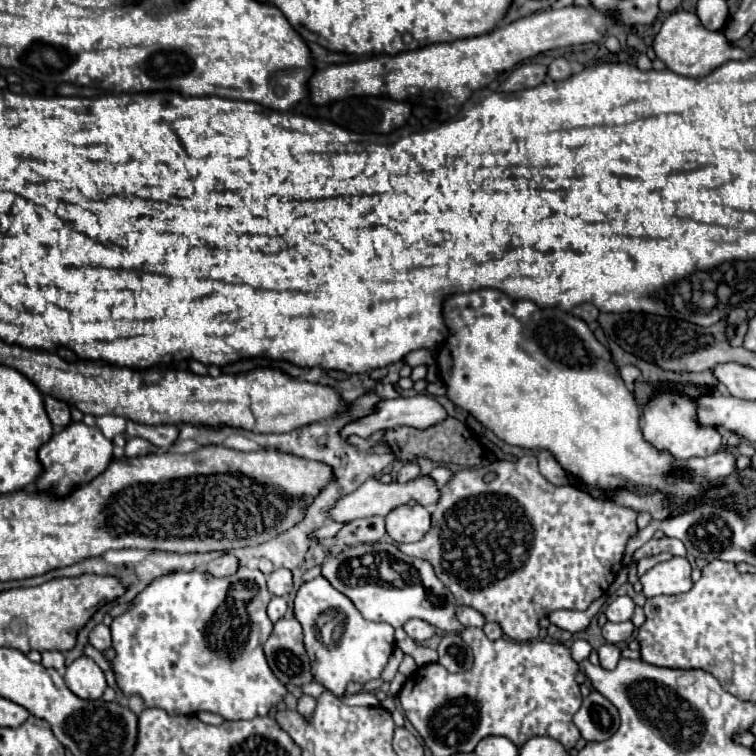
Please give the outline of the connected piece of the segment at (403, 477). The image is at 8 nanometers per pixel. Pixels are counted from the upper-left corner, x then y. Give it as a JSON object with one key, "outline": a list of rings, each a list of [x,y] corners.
{"outline":[[[409,462],[409,464],[405,464],[405,466],[397,472],[397,482],[405,484],[405,482],[409,482],[409,480],[415,480],[417,476],[419,476],[419,464],[417,464],[417,462]]]}

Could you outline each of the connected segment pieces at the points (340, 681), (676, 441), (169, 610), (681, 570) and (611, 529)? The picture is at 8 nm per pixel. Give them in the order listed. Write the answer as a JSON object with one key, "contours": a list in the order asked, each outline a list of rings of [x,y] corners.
{"contours":[[[[321,576],[301,584],[293,600],[293,616],[303,628],[303,642],[311,660],[313,680],[323,684],[335,696],[343,696],[351,680],[365,684],[367,680],[379,678],[395,650],[395,630],[389,624],[365,620],[355,604]]],[[[661,392],[657,394],[645,408],[643,408],[643,422],[641,422],[643,438],[657,448],[659,452],[669,452],[677,460],[695,458],[695,456],[709,456],[721,448],[721,436],[717,428],[701,428],[695,422],[695,404],[687,396]]],[[[241,566],[233,576],[225,576],[225,578],[205,576],[205,572],[175,572],[175,574],[169,574],[169,576],[157,578],[151,586],[147,586],[133,600],[133,608],[129,612],[113,618],[113,624],[111,624],[113,648],[117,652],[117,658],[111,664],[113,664],[113,670],[115,670],[117,684],[119,684],[121,692],[125,696],[139,694],[145,700],[147,708],[161,708],[169,714],[193,714],[193,712],[207,710],[207,712],[219,714],[227,720],[251,720],[255,716],[267,716],[267,712],[273,706],[277,706],[283,700],[283,696],[287,694],[285,686],[273,676],[273,672],[271,672],[271,668],[269,668],[269,664],[263,656],[263,650],[261,650],[261,644],[267,640],[267,636],[270,636],[273,630],[273,623],[265,614],[265,608],[267,608],[269,600],[271,600],[271,594],[269,594],[267,584],[265,584],[265,574],[261,574],[259,570],[249,570],[247,566]]],[[[675,556],[667,562],[657,564],[647,574],[641,576],[643,594],[647,598],[661,594],[683,594],[693,586],[691,580],[691,564],[685,556]]],[[[521,456],[515,462],[499,460],[495,464],[487,464],[487,466],[479,468],[479,470],[459,470],[459,472],[455,472],[455,476],[441,488],[441,500],[437,502],[437,506],[435,506],[431,516],[433,516],[433,522],[431,522],[429,536],[423,542],[417,542],[417,544],[401,544],[399,550],[403,554],[407,554],[407,556],[415,556],[415,558],[421,558],[421,560],[429,562],[433,566],[433,570],[435,570],[435,576],[455,596],[457,604],[475,608],[477,612],[483,614],[483,618],[487,622],[497,622],[501,626],[503,634],[509,636],[515,642],[535,640],[539,636],[539,620],[547,618],[551,612],[563,610],[563,608],[567,608],[567,610],[585,610],[593,600],[603,596],[607,592],[607,588],[611,586],[611,582],[615,580],[617,572],[623,566],[623,554],[625,554],[629,538],[639,532],[637,522],[635,522],[639,512],[635,512],[633,508],[627,508],[627,506],[619,506],[609,498],[593,498],[589,492],[585,492],[581,488],[575,488],[575,486],[569,486],[569,484],[567,486],[551,484],[539,472],[535,456]]]]}

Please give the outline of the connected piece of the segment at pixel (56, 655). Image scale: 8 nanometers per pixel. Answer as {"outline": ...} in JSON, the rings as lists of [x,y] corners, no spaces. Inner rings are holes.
{"outline":[[[47,650],[47,652],[43,654],[41,664],[47,666],[47,668],[55,668],[59,674],[65,672],[65,656],[63,656],[61,652],[57,652],[57,650]]]}

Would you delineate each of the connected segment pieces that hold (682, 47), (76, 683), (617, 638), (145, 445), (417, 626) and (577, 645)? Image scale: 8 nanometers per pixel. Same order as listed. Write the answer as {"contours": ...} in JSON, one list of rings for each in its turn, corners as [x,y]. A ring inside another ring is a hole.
{"contours":[[[[677,10],[667,16],[667,20],[663,22],[661,30],[657,32],[657,36],[653,40],[653,50],[655,50],[657,58],[661,62],[665,62],[665,66],[671,72],[677,72],[681,76],[693,76],[693,78],[707,76],[713,68],[717,68],[729,60],[747,60],[749,58],[749,54],[745,50],[731,46],[725,40],[723,32],[705,30],[693,12],[683,12],[683,10]]],[[[81,656],[67,666],[65,684],[83,700],[99,700],[107,688],[101,668],[89,656]]],[[[607,622],[603,626],[603,638],[611,644],[619,644],[619,642],[627,642],[629,636],[633,634],[635,626],[633,622],[621,622],[621,624],[615,624],[615,622]]],[[[129,438],[127,444],[125,444],[125,456],[145,456],[145,454],[151,454],[151,452],[157,452],[157,446],[153,446],[151,442],[143,440],[143,438]]],[[[415,618],[415,620],[409,620],[405,626],[403,626],[403,630],[415,640],[415,642],[423,642],[423,640],[429,640],[433,634],[435,634],[435,628],[429,624],[429,622],[425,622],[425,620],[419,620],[419,618]]],[[[575,640],[571,646],[571,656],[577,664],[581,664],[589,656],[589,652],[591,652],[591,646],[587,640]]]]}

